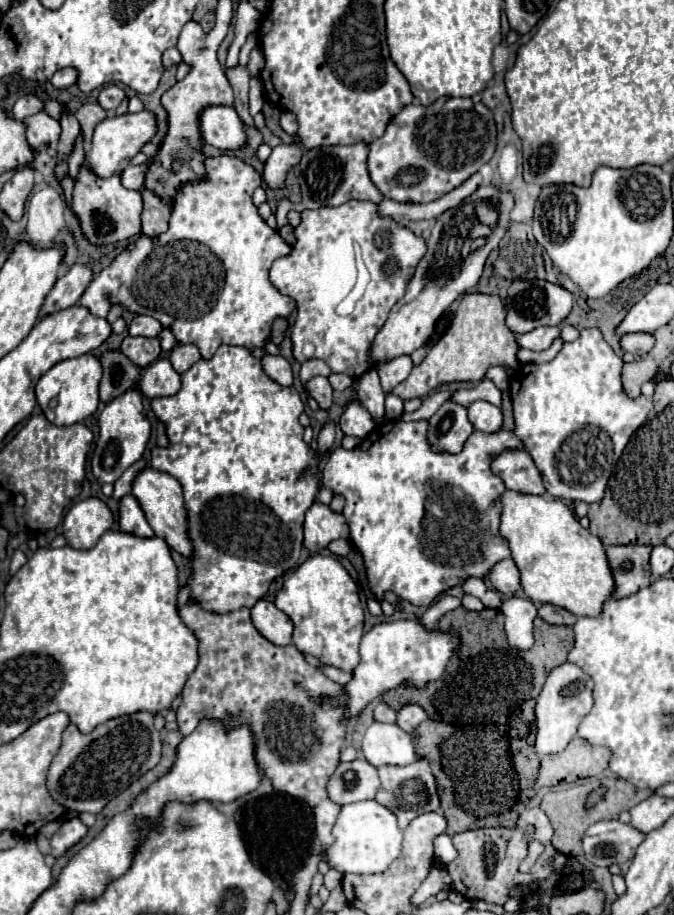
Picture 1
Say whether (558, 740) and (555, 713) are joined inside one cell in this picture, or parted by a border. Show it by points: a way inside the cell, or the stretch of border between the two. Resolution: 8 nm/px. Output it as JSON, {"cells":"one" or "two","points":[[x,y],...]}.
{"cells":"one","points":[[554,727]]}

